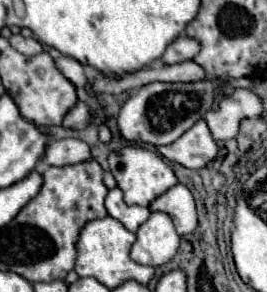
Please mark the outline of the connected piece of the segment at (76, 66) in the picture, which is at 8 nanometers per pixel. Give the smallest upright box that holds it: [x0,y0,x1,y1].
[55,53,87,87]

